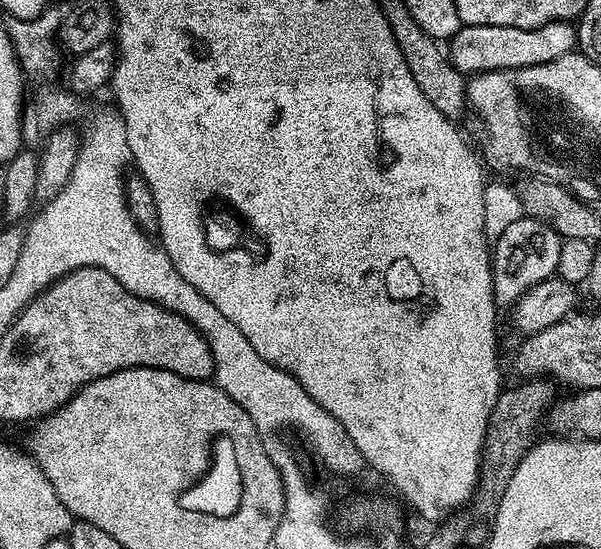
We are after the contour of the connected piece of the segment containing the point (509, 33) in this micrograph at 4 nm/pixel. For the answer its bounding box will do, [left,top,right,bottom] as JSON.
[450,22,578,77]

